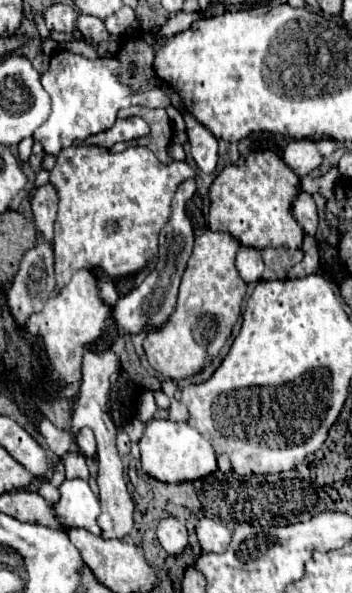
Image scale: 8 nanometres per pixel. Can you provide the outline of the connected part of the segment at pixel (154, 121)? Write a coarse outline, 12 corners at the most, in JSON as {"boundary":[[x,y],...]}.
{"boundary":[[128,107],[118,113],[140,115],[150,125],[150,137],[142,137],[162,163],[172,163],[168,153],[172,123],[166,109]]}

